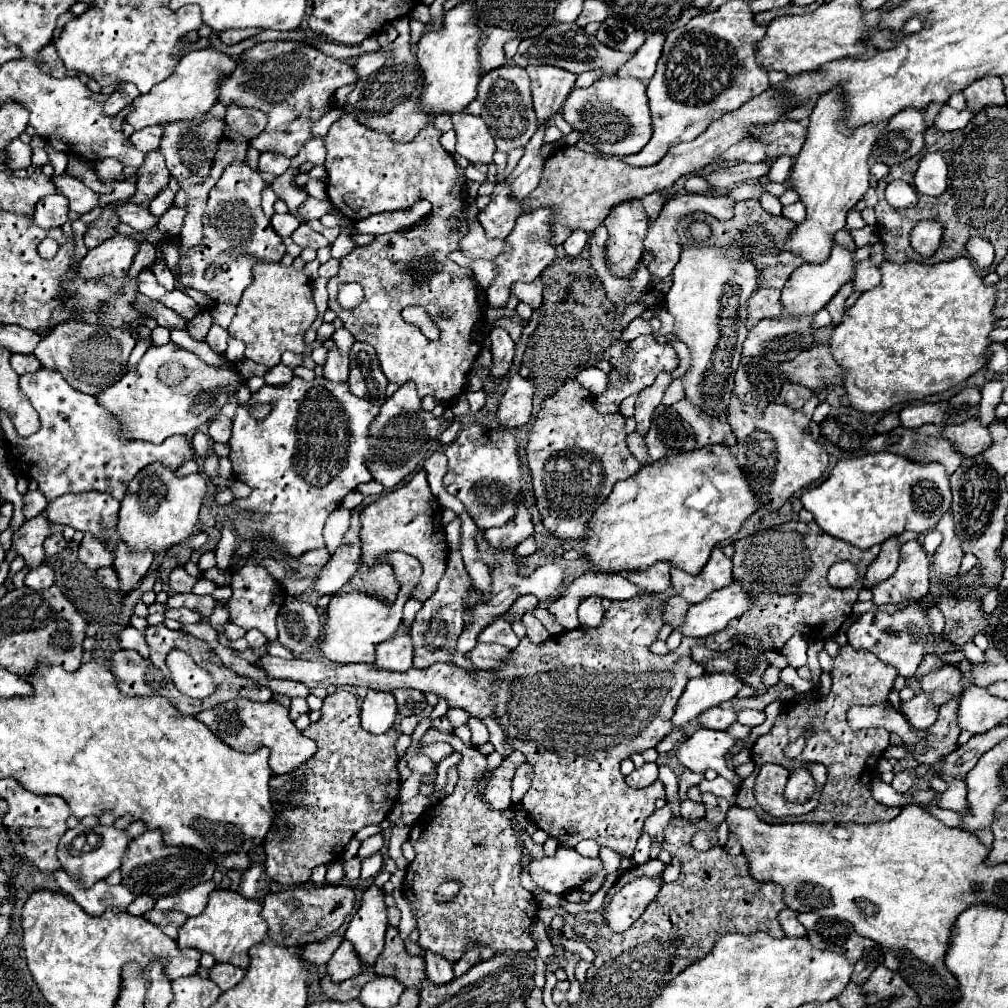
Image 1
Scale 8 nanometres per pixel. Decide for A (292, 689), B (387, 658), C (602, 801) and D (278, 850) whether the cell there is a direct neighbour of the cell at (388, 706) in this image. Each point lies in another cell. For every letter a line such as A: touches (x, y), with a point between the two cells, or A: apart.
A: apart
B: apart
C: touches (378, 690)
D: touches (368, 730)

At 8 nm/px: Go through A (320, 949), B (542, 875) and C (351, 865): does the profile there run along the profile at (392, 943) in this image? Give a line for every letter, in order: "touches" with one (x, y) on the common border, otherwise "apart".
A: apart
B: apart
C: apart

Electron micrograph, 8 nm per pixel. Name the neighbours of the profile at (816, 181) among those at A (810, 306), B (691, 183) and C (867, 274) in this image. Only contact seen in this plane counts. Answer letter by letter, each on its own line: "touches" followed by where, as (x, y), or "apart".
A: touches (821, 261)
B: apart
C: apart

